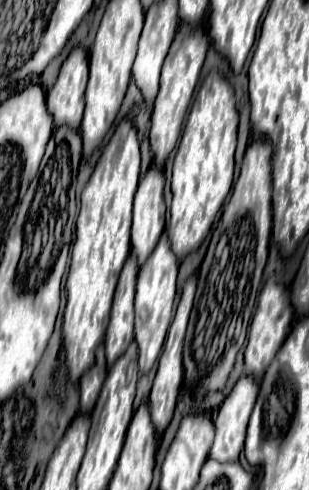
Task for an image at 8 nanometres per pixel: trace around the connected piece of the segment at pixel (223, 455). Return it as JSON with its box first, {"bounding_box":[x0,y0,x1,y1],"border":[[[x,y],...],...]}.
{"bounding_box":[209,375,259,461],"border":[[[241,375],[217,411],[215,417],[217,431],[209,457],[213,457],[215,461],[237,461],[243,449],[245,429],[257,393],[259,393],[257,381],[251,375]]]}

